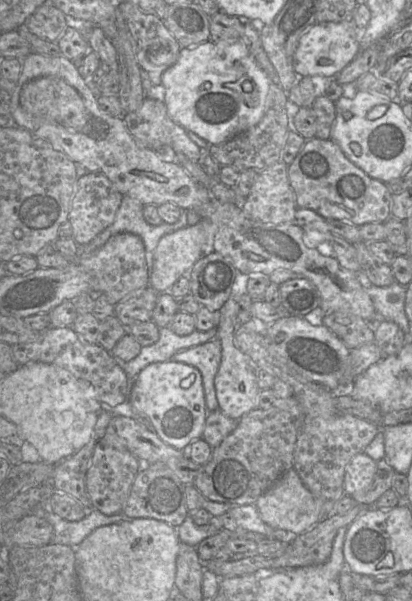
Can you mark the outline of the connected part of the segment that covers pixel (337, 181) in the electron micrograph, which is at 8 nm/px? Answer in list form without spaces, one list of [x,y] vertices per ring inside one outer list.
[[[311,138],[288,165],[288,179],[299,208],[311,209],[325,219],[346,221],[356,226],[384,223],[391,217],[392,193],[386,184],[368,176],[351,162],[332,139]]]

